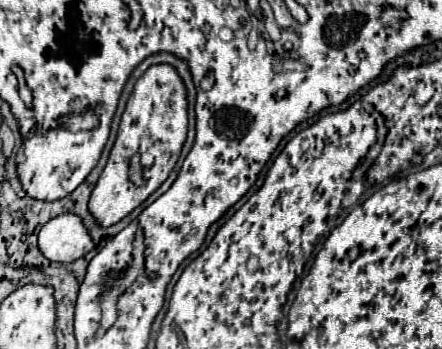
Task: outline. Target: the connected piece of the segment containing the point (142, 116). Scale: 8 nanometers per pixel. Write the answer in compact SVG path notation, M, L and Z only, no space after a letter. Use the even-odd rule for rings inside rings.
M158 63L148 67L136 81L136 87L126 103L116 143L90 197L90 213L98 219L98 223L104 227L118 223L166 181L180 157L186 133L188 101L184 81L172 65Z

